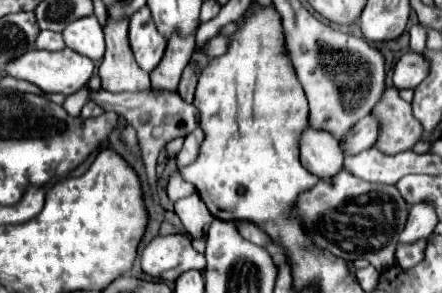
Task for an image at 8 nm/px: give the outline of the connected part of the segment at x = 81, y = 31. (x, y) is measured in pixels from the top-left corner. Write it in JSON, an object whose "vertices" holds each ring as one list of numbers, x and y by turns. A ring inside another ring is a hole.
{"vertices":[[85,16,67,24,63,30,63,40,69,48,85,54,93,62,99,62,105,54,103,30,95,16]]}

